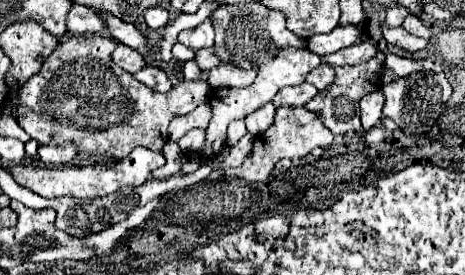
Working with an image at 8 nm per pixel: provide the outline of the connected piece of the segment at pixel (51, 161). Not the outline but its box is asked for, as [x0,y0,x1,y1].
[38,144,78,168]

